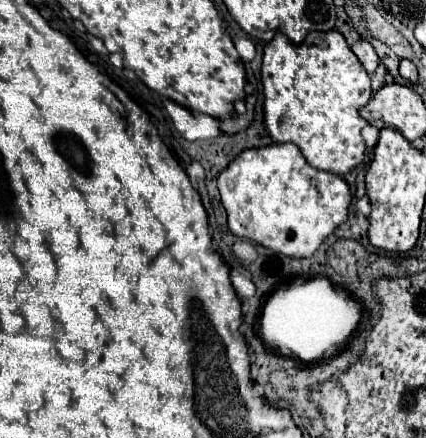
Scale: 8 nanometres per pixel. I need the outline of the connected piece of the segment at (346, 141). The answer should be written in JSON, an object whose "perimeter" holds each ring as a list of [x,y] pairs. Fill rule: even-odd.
{"perimeter":[[[335,29],[327,33],[311,31],[297,49],[293,45],[295,43],[291,43],[283,33],[277,33],[273,41],[265,45],[261,67],[261,83],[265,95],[265,127],[273,143],[295,143],[311,167],[335,175],[349,173],[363,161],[365,153],[361,129],[367,125],[367,121],[359,115],[359,109],[365,107],[371,97],[369,75],[361,69],[361,63],[349,49],[345,37]]]}

